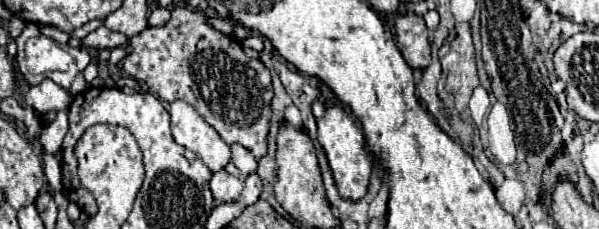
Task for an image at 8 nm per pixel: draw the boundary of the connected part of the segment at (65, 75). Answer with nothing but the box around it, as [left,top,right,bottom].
[16,23,90,91]

